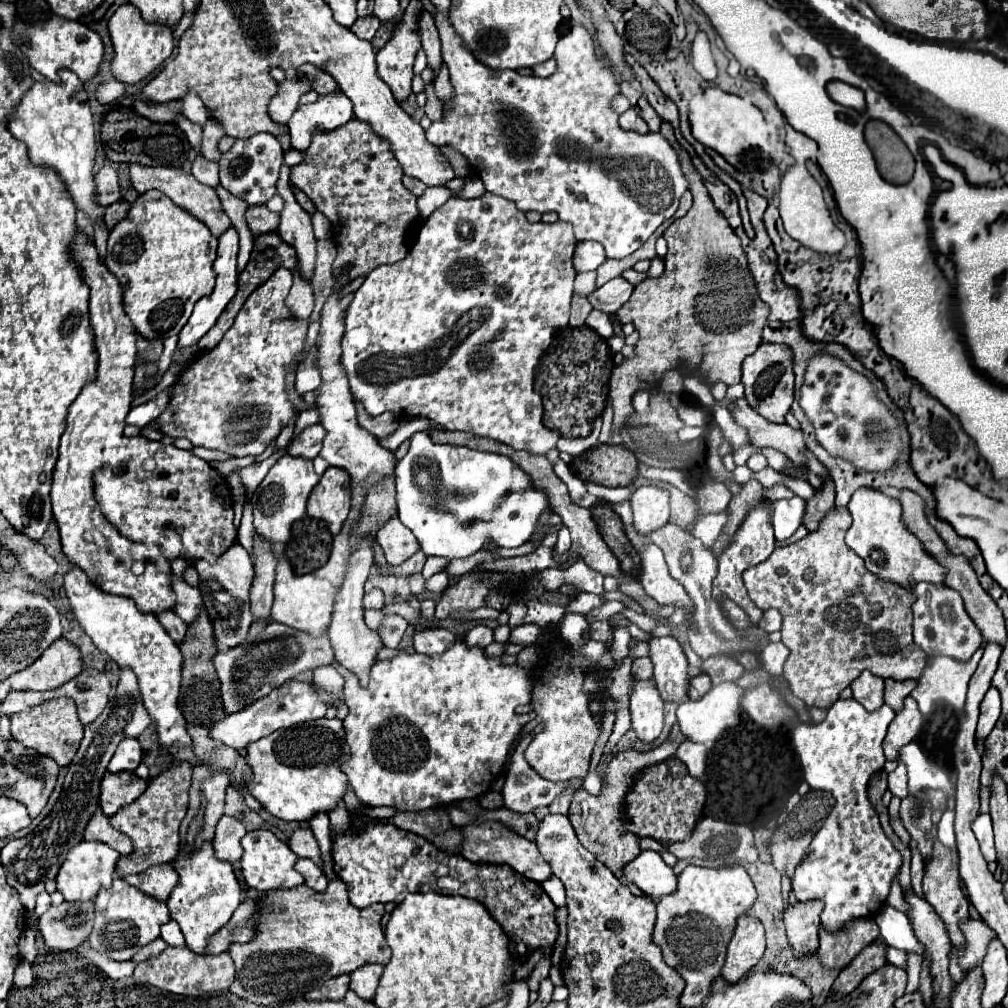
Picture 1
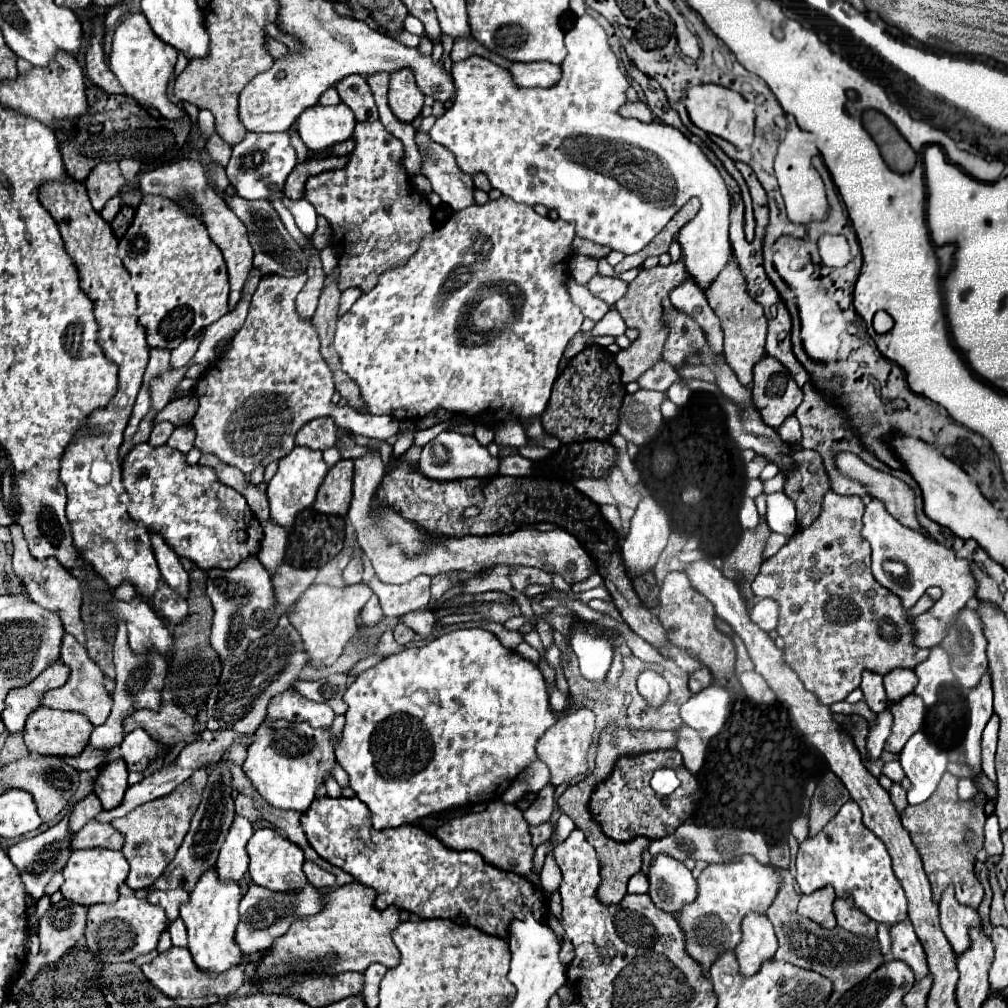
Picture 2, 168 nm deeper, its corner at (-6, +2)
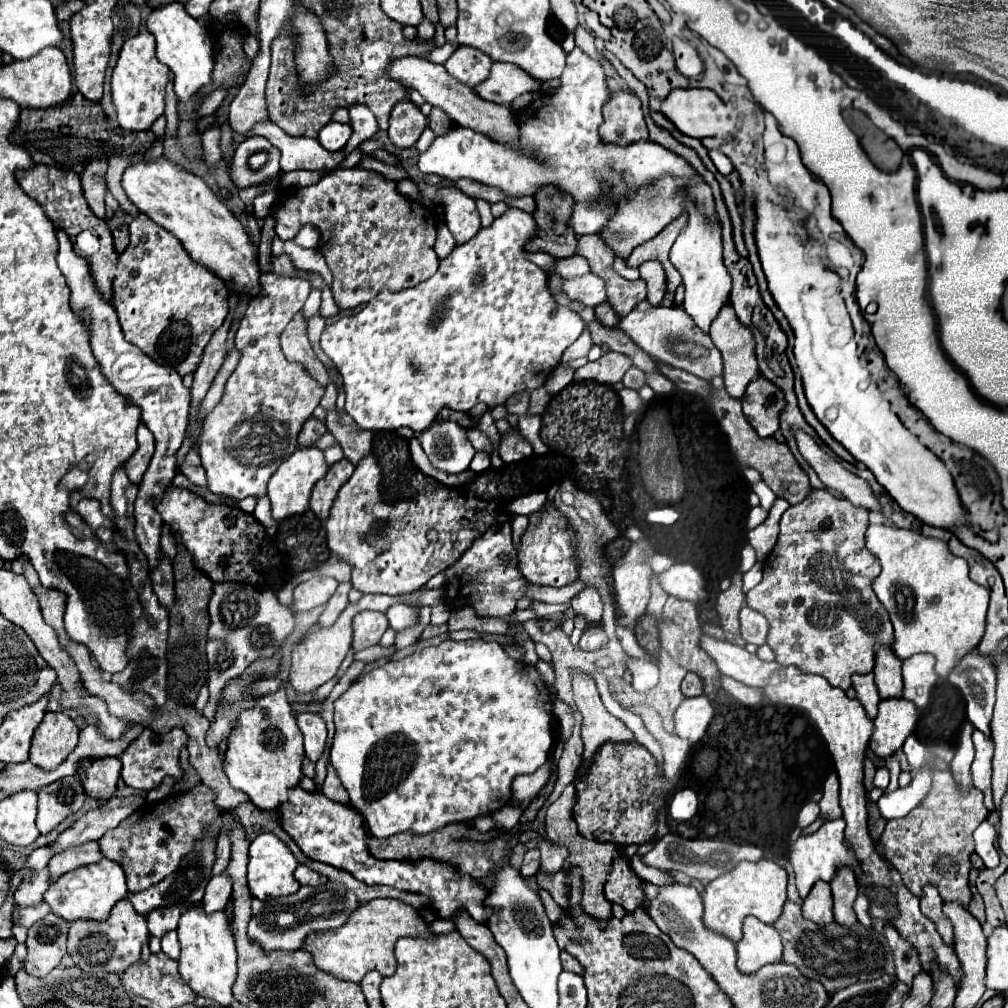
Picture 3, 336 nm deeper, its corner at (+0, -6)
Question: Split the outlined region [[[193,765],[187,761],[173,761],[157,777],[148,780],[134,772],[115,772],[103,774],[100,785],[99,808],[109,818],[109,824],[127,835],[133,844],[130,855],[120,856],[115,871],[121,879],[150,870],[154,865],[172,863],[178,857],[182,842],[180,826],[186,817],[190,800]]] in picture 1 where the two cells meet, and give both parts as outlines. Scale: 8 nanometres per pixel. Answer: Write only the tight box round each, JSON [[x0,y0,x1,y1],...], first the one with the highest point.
[[109,761,193,879],[99,771,148,818]]

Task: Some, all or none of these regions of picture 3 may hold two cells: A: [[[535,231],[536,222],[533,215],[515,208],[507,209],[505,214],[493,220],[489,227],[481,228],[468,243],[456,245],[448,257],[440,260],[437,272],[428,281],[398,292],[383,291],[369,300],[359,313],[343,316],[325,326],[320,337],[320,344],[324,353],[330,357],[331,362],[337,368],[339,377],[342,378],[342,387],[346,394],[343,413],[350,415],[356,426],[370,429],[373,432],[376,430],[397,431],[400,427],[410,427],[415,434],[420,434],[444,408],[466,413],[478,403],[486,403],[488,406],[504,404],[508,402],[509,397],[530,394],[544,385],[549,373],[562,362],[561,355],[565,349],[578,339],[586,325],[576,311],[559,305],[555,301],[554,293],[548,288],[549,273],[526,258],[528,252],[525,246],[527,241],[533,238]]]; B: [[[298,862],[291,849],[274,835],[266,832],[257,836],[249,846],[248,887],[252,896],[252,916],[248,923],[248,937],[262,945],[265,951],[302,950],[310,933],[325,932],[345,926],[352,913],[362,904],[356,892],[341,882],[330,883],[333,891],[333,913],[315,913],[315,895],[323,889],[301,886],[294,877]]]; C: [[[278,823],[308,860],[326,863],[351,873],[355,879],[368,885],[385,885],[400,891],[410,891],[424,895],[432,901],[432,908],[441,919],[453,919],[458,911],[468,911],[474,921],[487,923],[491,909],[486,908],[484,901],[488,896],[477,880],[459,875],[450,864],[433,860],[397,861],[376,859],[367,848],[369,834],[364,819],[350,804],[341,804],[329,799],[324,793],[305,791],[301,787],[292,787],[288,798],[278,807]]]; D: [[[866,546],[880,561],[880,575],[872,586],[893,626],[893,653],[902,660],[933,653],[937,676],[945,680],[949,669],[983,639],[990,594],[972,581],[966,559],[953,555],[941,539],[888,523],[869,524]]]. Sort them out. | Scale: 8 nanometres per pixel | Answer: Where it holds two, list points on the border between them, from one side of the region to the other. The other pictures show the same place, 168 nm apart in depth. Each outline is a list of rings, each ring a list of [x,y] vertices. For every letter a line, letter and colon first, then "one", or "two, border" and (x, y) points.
A: one
B: two, border (302, 886), (293, 894), (278, 896), (270, 900), (252, 898)
C: one
D: one

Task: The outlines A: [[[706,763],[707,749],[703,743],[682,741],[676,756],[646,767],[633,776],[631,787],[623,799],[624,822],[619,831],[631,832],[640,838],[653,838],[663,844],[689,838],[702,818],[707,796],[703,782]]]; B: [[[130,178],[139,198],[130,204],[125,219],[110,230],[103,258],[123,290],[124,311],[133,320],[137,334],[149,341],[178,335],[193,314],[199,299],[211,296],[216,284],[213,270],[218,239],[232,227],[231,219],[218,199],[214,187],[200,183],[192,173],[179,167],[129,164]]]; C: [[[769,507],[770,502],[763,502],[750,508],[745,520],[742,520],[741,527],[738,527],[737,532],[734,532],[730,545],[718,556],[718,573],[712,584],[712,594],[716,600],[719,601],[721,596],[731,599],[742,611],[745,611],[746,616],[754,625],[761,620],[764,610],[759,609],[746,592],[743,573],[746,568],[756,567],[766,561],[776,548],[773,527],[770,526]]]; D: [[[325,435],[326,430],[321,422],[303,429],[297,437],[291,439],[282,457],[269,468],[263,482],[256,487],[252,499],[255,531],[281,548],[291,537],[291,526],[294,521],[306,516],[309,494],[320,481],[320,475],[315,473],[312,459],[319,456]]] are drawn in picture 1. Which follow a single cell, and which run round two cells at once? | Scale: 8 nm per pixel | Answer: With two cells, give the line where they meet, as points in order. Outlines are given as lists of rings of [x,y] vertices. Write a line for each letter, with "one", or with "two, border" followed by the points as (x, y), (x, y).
A: two, border (676, 755), (692, 776), (702, 779)
B: two, border (140, 194), (151, 189), (160, 190), (173, 202), (197, 218), (217, 239)
C: one
D: two, border (284, 451), (293, 456), (301, 456), (311, 460)

